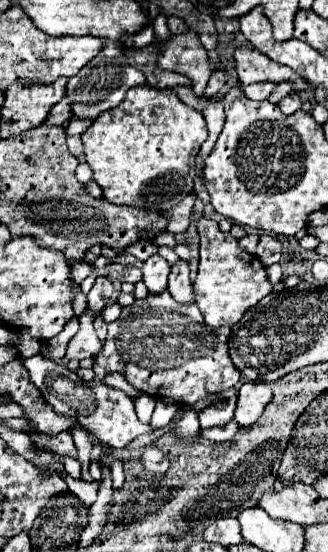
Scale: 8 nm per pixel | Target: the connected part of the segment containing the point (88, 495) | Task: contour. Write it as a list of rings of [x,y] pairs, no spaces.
[[[66,473],[62,474],[61,478],[67,484],[70,491],[73,492],[85,506],[90,507],[96,501],[102,480],[88,483],[81,479],[75,480]]]

